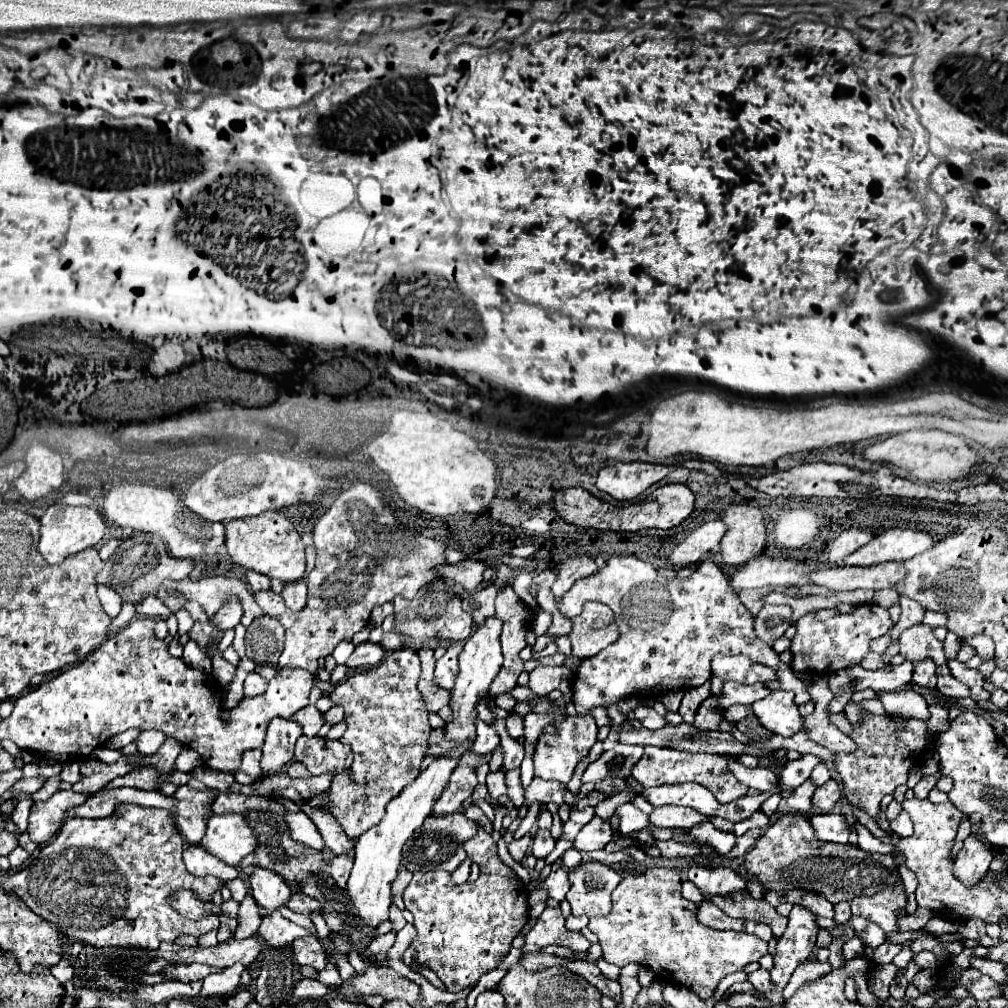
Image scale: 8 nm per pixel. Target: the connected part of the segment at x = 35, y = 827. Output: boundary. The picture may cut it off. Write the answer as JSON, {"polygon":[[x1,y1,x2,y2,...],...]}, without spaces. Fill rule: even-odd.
{"polygon":[[60,789,46,801,36,801,30,811,26,833,34,843,48,843,62,827,62,815,68,807,76,807,88,799,86,793,74,793,72,789]]}

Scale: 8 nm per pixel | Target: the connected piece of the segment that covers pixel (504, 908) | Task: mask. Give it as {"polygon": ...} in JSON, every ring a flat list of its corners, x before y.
{"polygon":[[480,829,478,837,466,841,464,849,480,867,478,881,472,885,452,885,448,873,428,871,414,873,404,891,404,903,414,915,418,935,404,951,402,961,410,967,414,967,416,961,432,969,448,991,462,991,486,971,494,969,496,957,508,953,510,939,516,937,528,921,528,889,512,869,500,861,492,835]]}

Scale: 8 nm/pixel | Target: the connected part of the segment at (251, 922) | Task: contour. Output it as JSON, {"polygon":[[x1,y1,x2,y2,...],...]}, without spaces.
{"polygon":[[246,895,246,899,240,903,240,911,238,911,238,929,234,933,234,937,230,939,246,939,246,937,252,937,260,925,262,917,258,913,258,905,256,901]]}

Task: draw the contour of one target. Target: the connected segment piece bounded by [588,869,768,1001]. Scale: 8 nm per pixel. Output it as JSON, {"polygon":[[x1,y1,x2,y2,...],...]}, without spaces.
{"polygon":[[646,869,640,875,628,875,620,881,620,885,612,893,612,911,602,917,592,917,588,929,598,935,604,959,608,963,614,963,618,967,624,967,632,961,642,963,648,967,658,979,666,983,676,983,684,985,690,991,694,991,702,1001,712,999,716,993,718,983,734,973,742,971,748,963,760,961,768,953,768,943,762,941,760,937,740,933,740,931,718,931,704,927,696,921,696,903,686,901,680,893,680,875,674,869]]}

